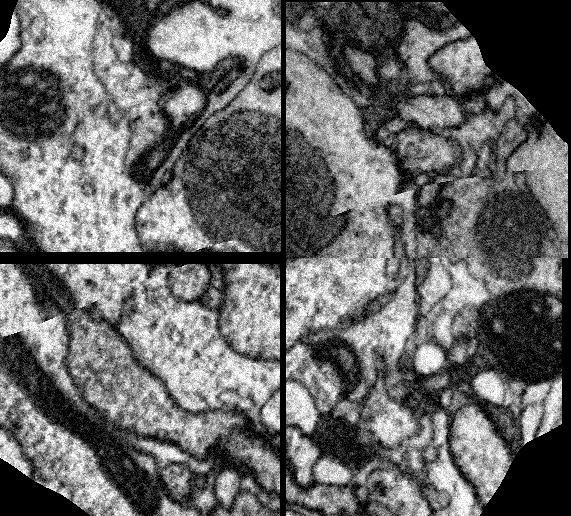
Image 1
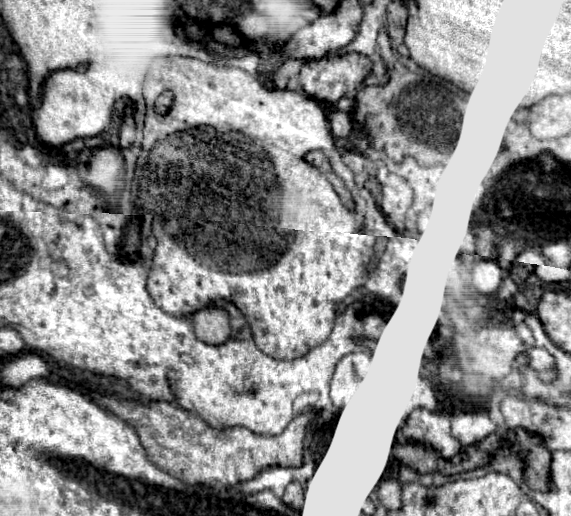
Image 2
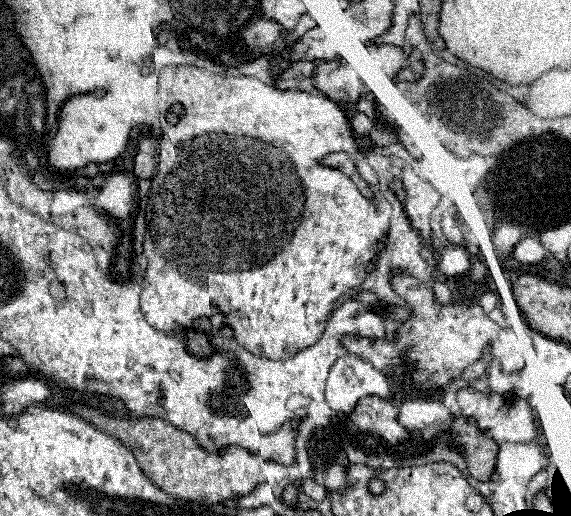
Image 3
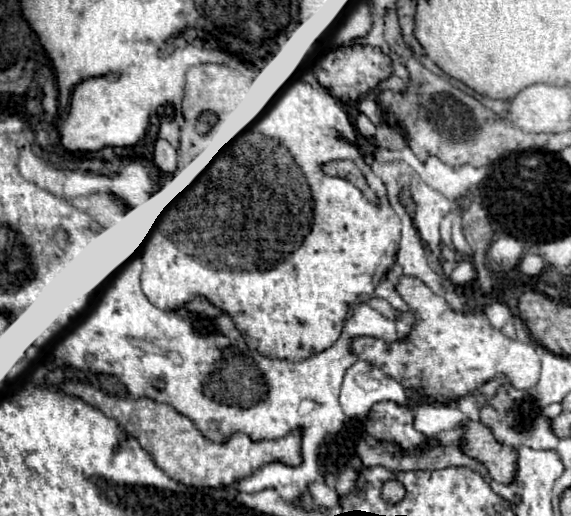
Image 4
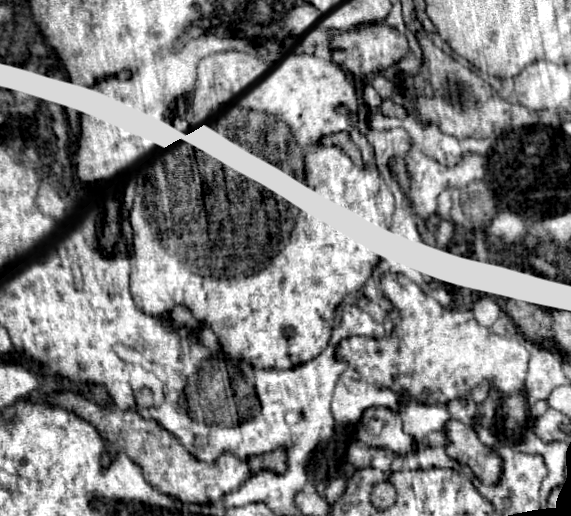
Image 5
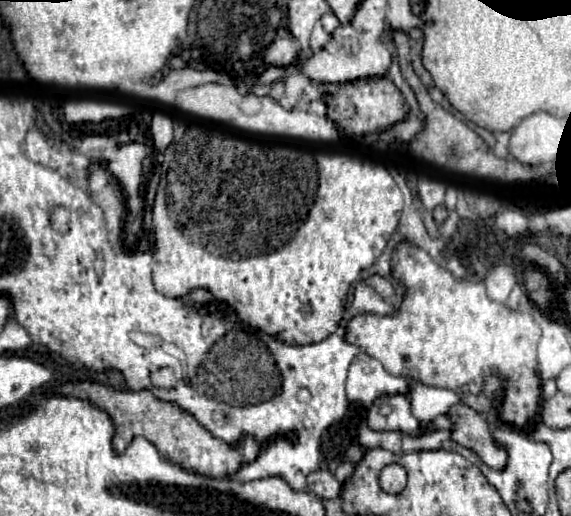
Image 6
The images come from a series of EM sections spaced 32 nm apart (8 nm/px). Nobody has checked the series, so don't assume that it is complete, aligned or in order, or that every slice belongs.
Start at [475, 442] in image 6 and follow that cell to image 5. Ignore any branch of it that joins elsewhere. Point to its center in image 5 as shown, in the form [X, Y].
[463, 444]

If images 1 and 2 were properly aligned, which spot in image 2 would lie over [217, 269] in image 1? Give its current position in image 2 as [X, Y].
[230, 301]

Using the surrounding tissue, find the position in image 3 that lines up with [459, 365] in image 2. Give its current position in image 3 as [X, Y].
[418, 352]

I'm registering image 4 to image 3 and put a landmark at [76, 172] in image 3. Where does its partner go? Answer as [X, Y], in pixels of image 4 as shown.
[91, 154]

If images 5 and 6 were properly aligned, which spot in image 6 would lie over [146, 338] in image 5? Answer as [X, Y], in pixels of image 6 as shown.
[168, 322]

